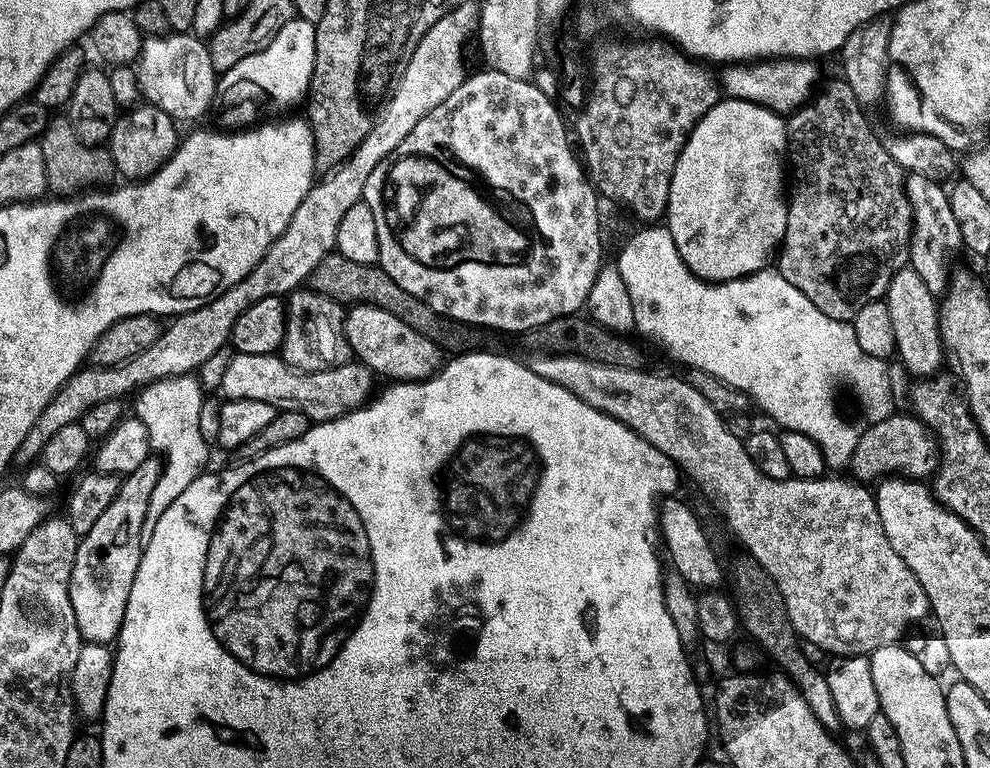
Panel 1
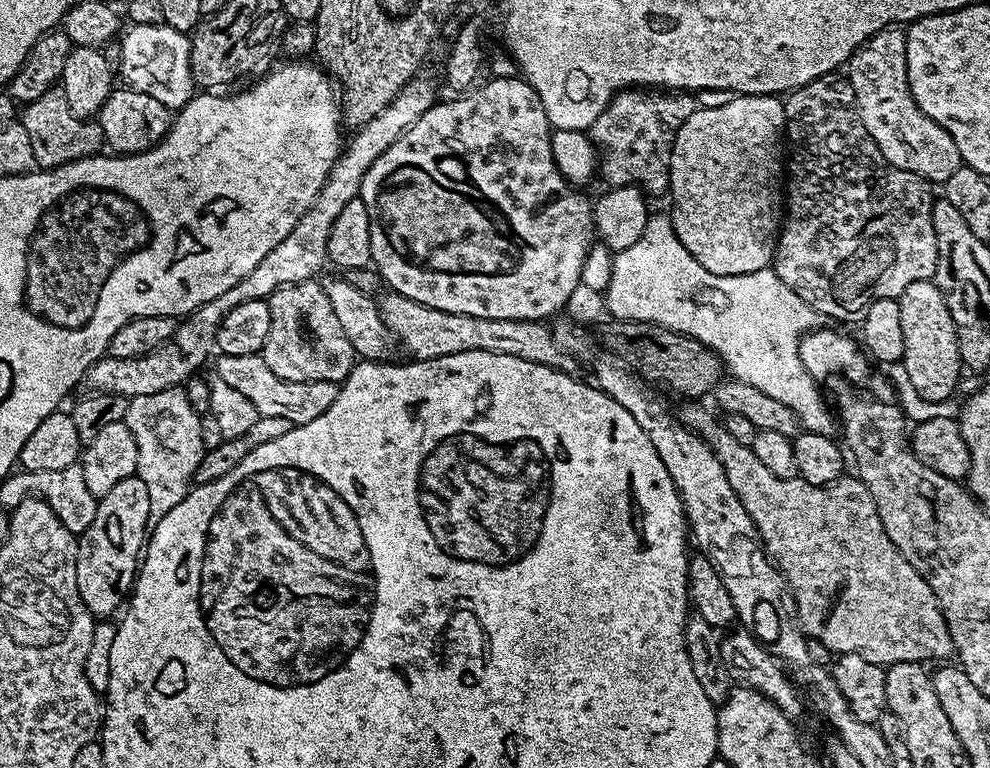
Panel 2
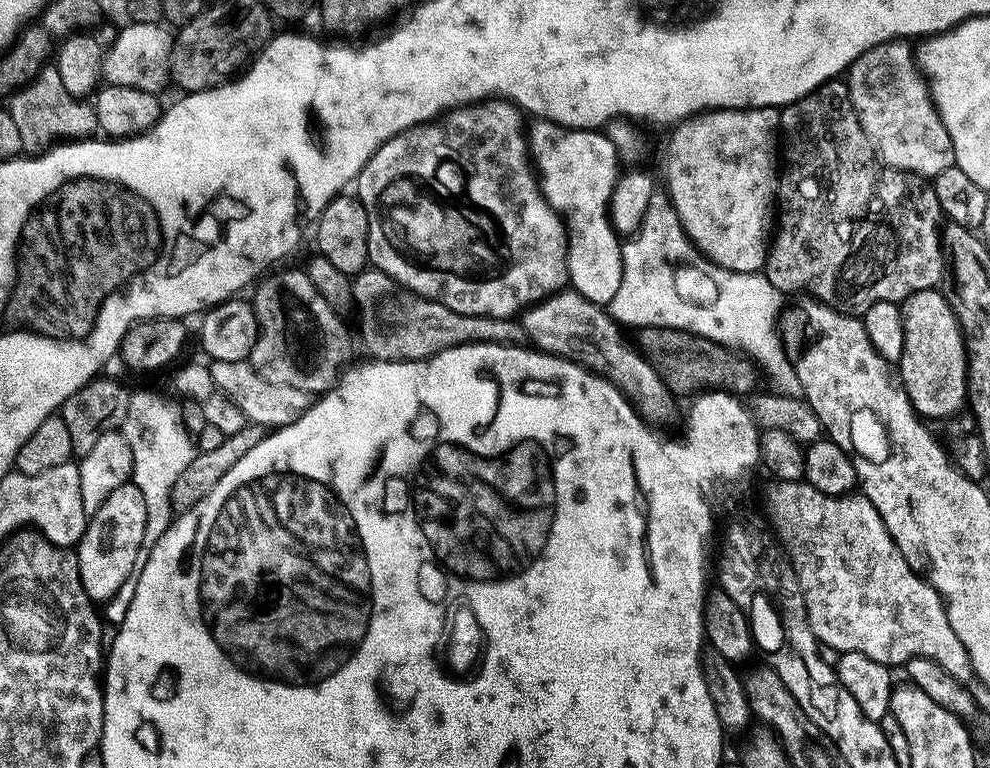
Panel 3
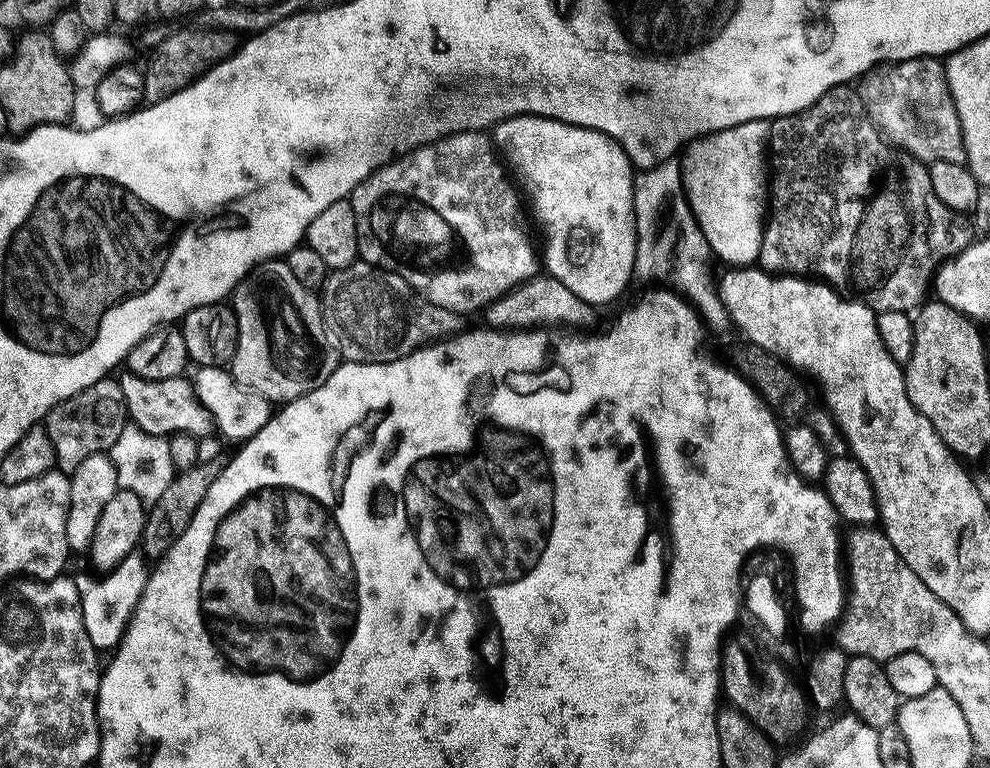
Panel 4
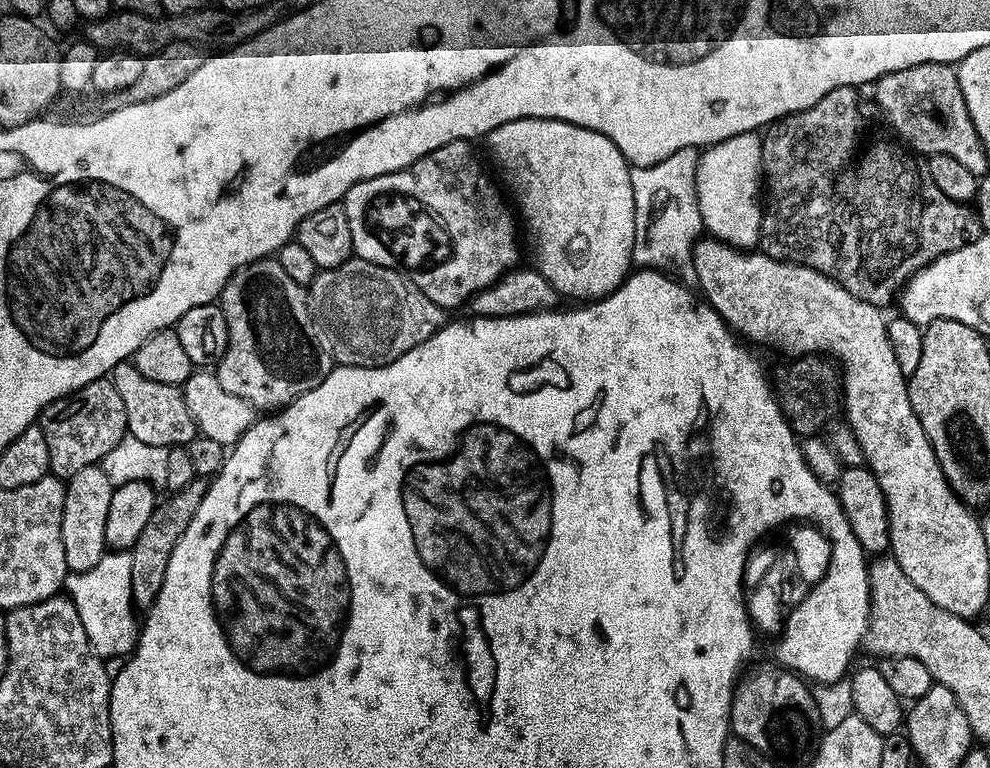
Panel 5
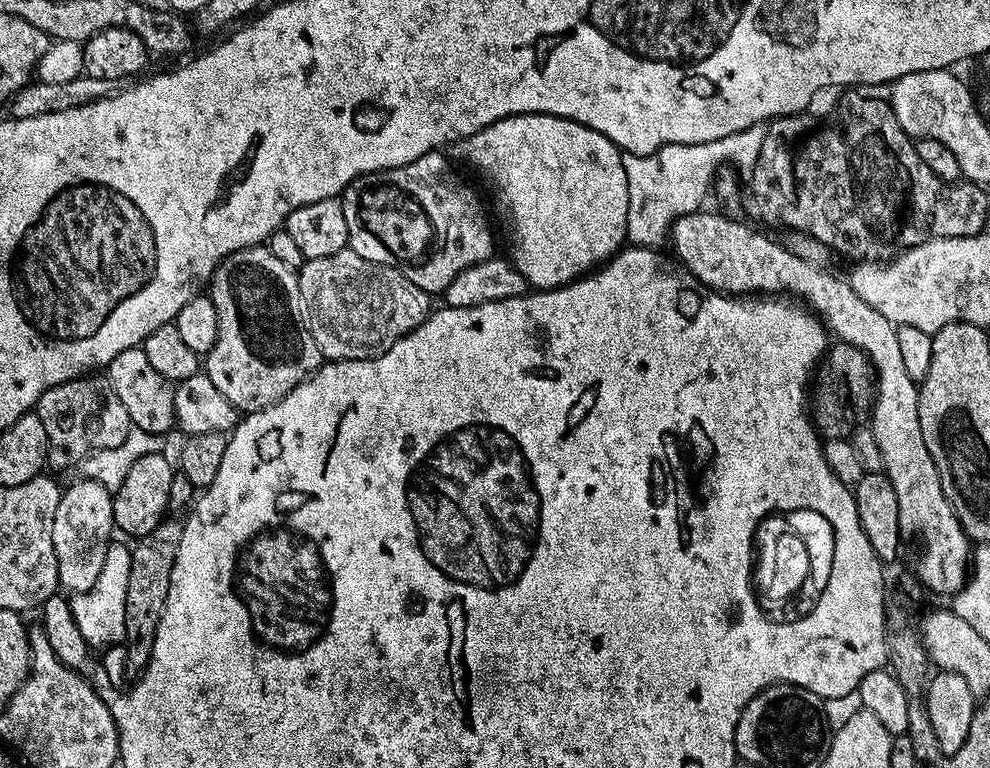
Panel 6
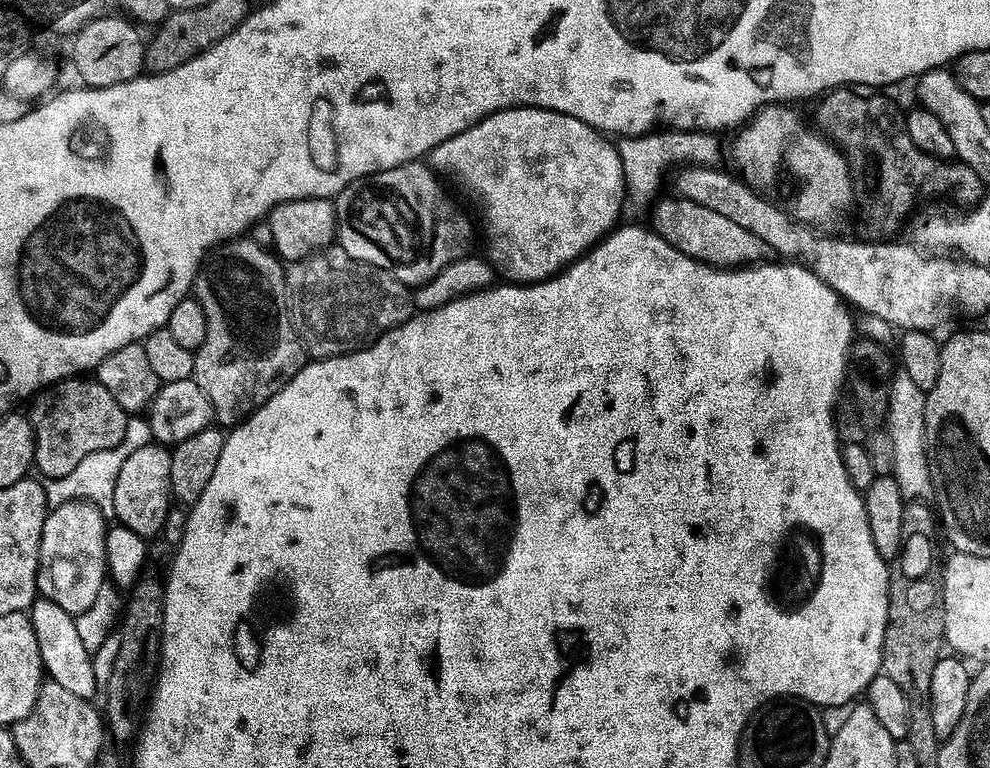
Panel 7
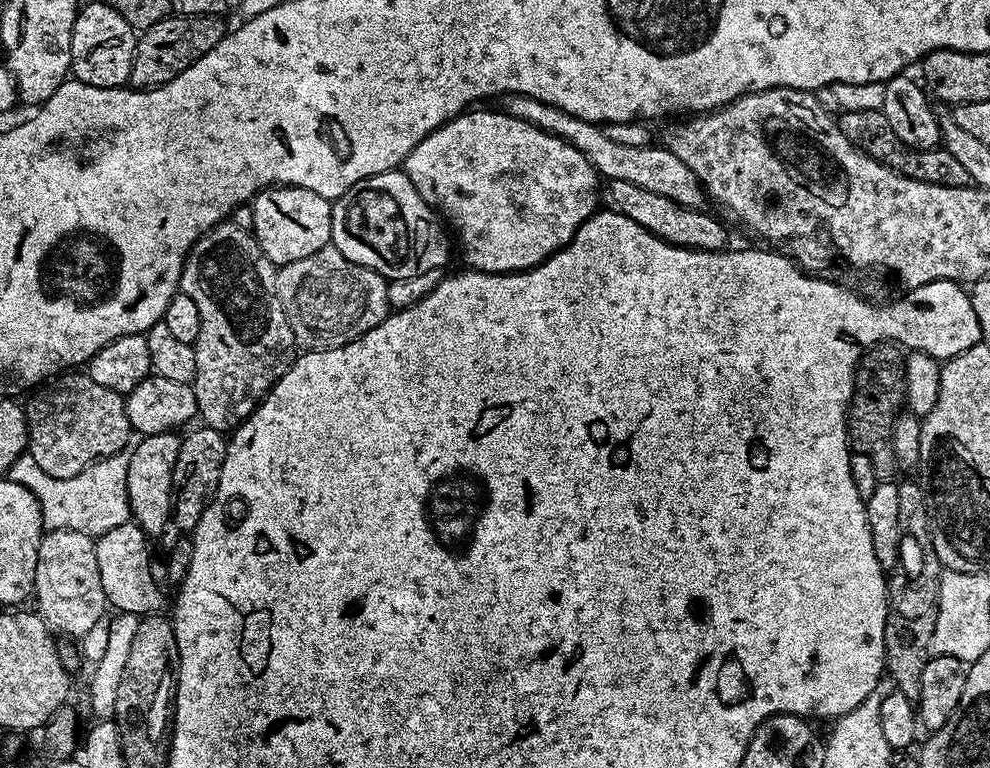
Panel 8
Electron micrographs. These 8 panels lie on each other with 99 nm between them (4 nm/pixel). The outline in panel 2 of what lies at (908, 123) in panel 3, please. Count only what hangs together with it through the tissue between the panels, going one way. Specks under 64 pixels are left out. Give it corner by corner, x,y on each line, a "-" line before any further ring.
889,26
876,32
852,53
846,65
846,75
852,83
862,126
866,126
870,138
874,138
885,158
902,170
924,177
925,181
943,182
962,167
962,161
958,146
954,146
954,138
950,138
938,122
926,118
910,94
904,34
905,29
900,26

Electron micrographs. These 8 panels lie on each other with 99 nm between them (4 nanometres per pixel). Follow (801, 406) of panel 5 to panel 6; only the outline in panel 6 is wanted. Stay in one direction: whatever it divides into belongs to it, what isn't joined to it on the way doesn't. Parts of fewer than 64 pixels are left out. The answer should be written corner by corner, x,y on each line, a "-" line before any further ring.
836,342
825,351
818,367
814,372
814,383
810,388
810,419
819,435
824,440
834,438
848,438
853,434
852,427
856,424
856,415
867,409
873,403
876,388
876,371
868,361
868,355
856,346
850,346
843,342

